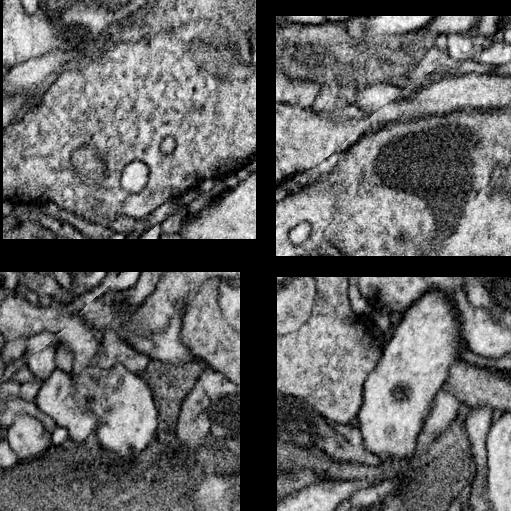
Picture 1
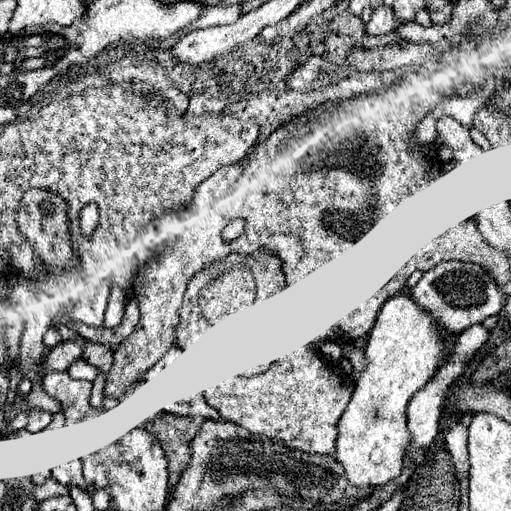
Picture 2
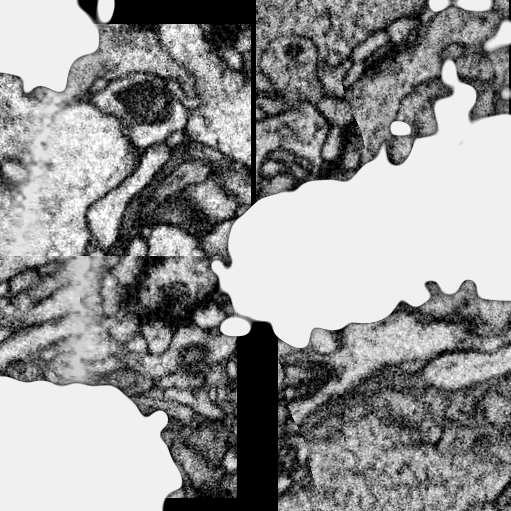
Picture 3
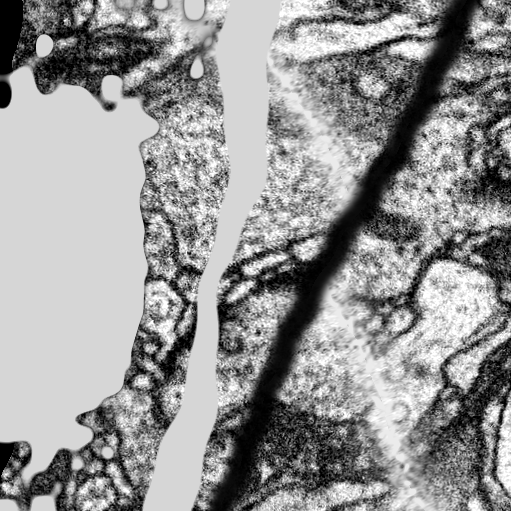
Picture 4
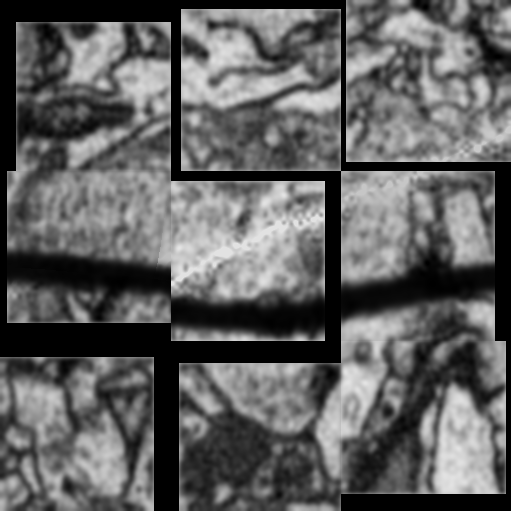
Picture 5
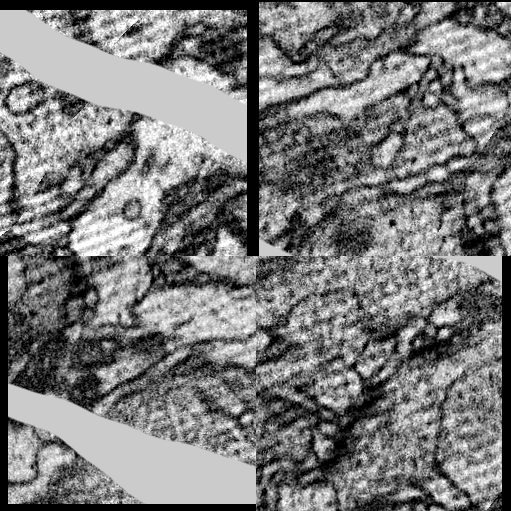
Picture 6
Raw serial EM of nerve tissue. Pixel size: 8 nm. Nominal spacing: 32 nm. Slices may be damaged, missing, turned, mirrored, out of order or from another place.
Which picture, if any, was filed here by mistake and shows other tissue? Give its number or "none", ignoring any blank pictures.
none

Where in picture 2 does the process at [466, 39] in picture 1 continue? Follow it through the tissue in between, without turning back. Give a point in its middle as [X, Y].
[360, 2]

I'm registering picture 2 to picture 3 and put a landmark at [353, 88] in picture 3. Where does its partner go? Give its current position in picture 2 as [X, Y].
[141, 273]

